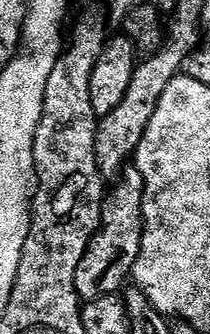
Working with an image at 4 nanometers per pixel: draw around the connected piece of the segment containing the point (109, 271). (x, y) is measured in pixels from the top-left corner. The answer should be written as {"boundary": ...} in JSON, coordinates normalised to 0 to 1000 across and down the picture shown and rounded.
{"boundary":[[[614,494],[533,560],[548,563],[533,572],[524,563],[490,599],[490,671],[443,710],[405,769],[386,769],[386,793],[367,793],[367,877],[395,901],[581,874],[586,844],[629,832],[643,784],[671,757],[690,542],[652,503]]]}

